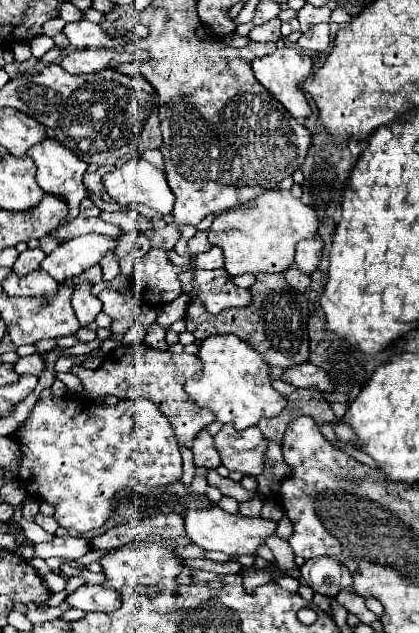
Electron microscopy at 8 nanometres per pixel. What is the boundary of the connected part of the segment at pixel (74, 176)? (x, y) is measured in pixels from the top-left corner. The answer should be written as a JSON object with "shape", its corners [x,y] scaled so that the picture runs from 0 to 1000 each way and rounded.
{"shape":[[[129,216],[95,223],[72,232],[67,248],[81,251],[91,273],[86,286],[110,305],[143,308],[162,318],[167,336],[158,346],[177,346],[186,340],[186,324],[205,311],[205,292],[196,289],[196,276],[205,270],[205,258],[162,235],[153,235]]]}

